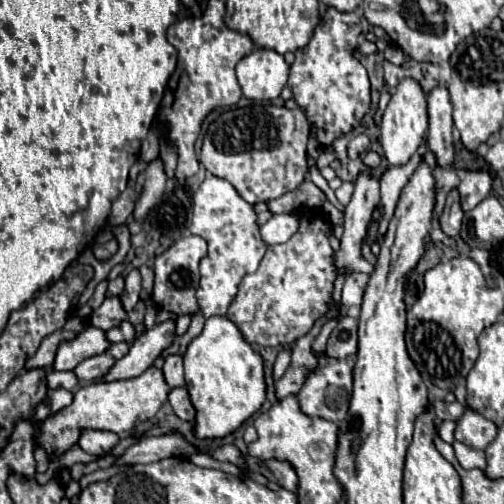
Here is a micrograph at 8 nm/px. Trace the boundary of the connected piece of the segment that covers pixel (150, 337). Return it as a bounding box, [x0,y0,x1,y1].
[102,322,174,380]

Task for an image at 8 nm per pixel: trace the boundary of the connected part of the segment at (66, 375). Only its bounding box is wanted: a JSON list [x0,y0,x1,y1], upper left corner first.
[46,370,80,392]

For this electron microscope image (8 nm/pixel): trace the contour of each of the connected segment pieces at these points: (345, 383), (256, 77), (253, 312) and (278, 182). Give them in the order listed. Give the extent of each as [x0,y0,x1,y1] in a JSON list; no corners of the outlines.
[[296,352,352,422],[236,48,288,100],[226,210,336,346],[200,102,310,202]]

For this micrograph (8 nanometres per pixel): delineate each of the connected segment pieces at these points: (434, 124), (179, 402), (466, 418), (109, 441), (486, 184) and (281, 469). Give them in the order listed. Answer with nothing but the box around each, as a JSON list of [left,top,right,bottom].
[[428,84,454,166],[168,386,194,422],[454,410,498,450],[78,430,118,454],[458,172,492,210],[264,460,298,492]]

